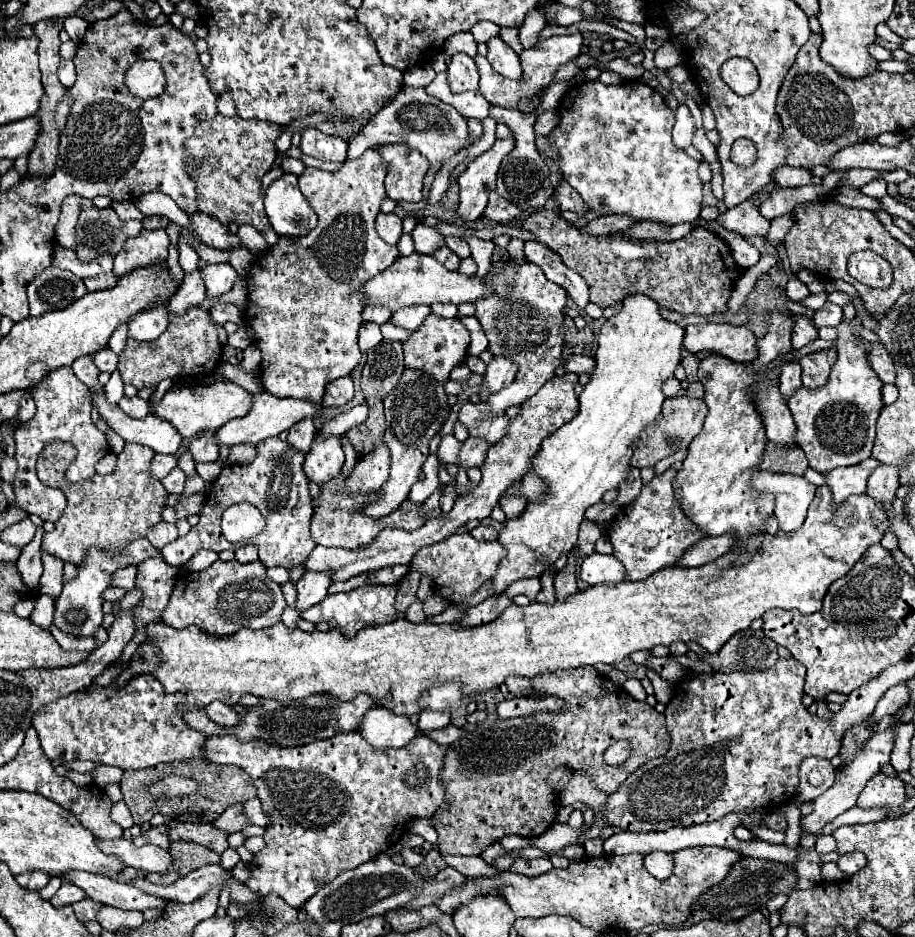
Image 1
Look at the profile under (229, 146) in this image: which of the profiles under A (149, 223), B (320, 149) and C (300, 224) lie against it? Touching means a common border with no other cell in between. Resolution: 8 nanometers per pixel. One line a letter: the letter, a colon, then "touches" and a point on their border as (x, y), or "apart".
A: apart
B: apart
C: touches (264, 208)

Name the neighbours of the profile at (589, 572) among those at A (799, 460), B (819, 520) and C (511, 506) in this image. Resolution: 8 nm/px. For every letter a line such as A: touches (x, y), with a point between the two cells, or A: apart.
A: apart
B: touches (607, 585)
C: apart

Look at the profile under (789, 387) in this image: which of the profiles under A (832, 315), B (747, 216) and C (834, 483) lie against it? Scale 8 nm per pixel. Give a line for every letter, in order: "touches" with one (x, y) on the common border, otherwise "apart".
A: apart
B: apart
C: apart

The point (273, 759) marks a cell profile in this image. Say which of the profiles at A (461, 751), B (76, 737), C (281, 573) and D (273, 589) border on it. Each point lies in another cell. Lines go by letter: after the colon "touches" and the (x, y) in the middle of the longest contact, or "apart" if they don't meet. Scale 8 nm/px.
A: touches (441, 782)
B: touches (202, 748)
C: apart
D: apart

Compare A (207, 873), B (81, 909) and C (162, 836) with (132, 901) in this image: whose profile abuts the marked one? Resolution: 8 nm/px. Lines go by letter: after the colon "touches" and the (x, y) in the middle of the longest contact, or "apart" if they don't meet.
A: touches (144, 892)
B: touches (96, 900)
C: apart

